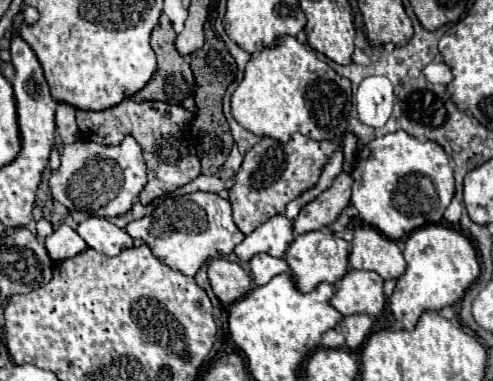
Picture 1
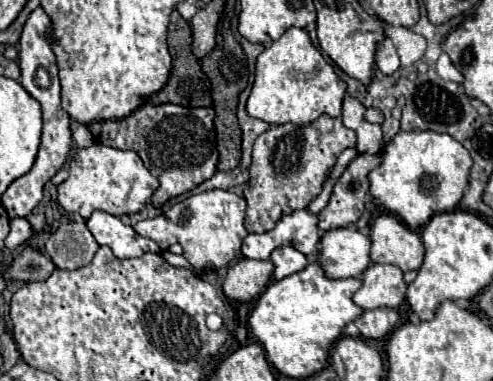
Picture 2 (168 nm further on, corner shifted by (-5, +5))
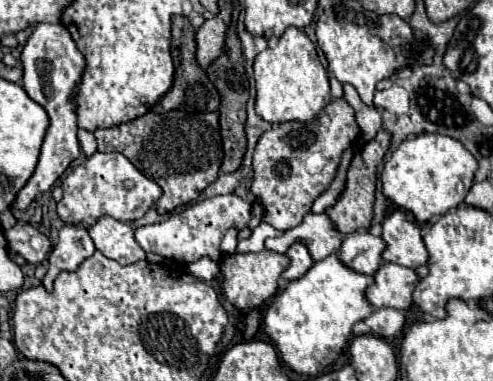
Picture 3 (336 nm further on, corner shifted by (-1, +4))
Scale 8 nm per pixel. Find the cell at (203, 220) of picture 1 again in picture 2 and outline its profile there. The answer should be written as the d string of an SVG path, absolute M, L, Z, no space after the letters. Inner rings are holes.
M213 189L205 191L199 195L191 195L181 203L171 205L165 213L139 221L135 225L135 231L141 237L153 239L161 249L167 249L173 243L179 243L183 247L185 259L197 269L203 271L205 267L227 267L235 257L239 255L239 247L243 243L243 237L247 237L247 229L243 225L245 221L245 209L247 203L243 197L223 191L223 189Z

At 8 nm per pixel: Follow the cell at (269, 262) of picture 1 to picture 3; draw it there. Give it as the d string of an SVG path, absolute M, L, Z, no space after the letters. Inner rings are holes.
M295 242L293 246L289 246L289 250L285 252L285 256L289 258L289 268L281 274L281 278L285 278L285 280L301 278L313 266L311 256L307 254L307 248L303 244L299 244L299 242Z

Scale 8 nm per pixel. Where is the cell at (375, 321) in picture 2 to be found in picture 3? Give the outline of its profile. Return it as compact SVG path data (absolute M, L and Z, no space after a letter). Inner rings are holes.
M379 308L369 318L365 318L363 322L373 330L375 336L393 338L393 336L403 332L405 316L401 310L395 310L395 308Z

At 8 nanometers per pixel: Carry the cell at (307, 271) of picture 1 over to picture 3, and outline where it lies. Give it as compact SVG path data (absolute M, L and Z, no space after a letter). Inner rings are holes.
M351 232L343 238L337 256L347 268L359 274L373 274L381 266L383 248L385 242L381 238L369 232Z

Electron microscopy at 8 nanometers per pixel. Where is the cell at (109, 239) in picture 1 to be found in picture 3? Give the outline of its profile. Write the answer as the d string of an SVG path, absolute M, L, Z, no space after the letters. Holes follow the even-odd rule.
M101 216L91 228L89 234L107 258L119 264L133 264L137 260L145 260L145 250L133 236L133 228L125 222L119 222L111 216Z

